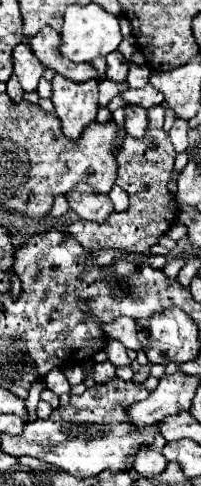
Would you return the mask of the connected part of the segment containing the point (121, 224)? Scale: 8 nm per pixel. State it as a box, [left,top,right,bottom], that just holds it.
[69,106,177,254]

